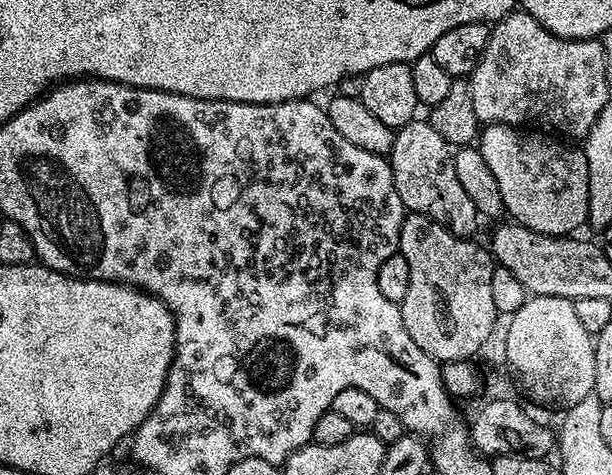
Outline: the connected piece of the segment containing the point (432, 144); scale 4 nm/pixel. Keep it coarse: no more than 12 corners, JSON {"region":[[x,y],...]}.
{"region":[[418,117],[388,162],[407,212],[454,235],[480,222],[450,143]]}

